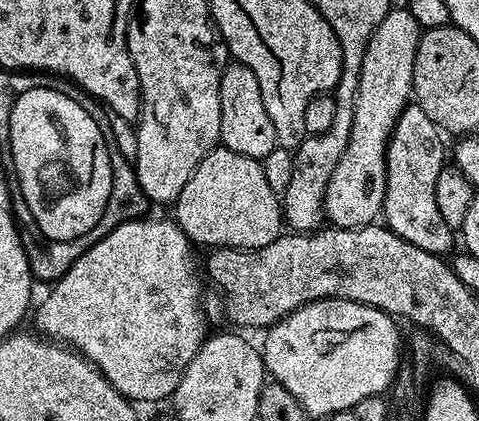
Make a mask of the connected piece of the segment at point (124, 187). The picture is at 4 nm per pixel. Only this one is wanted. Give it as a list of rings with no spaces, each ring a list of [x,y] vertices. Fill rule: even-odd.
[[[111,121],[105,125],[105,132],[102,133],[107,147],[107,155],[111,163],[111,171],[113,172],[113,186],[111,187],[111,195],[107,207],[103,211],[103,215],[99,219],[99,223],[93,228],[92,233],[86,233],[84,237],[76,237],[74,241],[64,242],[63,249],[69,253],[57,253],[58,246],[53,243],[46,243],[44,240],[31,239],[25,241],[25,251],[29,255],[29,268],[33,270],[34,278],[38,282],[49,281],[48,283],[56,283],[59,278],[63,277],[70,267],[75,263],[78,255],[85,252],[87,246],[94,245],[98,237],[103,237],[110,233],[116,225],[121,225],[125,221],[135,221],[146,216],[145,213],[151,208],[151,202],[145,193],[139,187],[139,179],[137,178],[137,170],[134,162],[125,158],[125,153],[121,150],[121,145],[117,142],[115,125]]]

